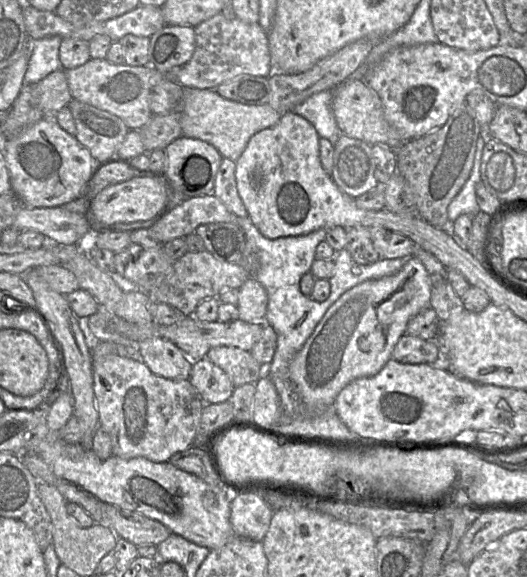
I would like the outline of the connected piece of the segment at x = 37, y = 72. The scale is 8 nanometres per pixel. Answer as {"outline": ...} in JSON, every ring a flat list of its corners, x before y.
{"outline":[[54,35,34,41,34,49,24,76,25,85,36,84,50,73,61,69,59,49,62,39]]}

